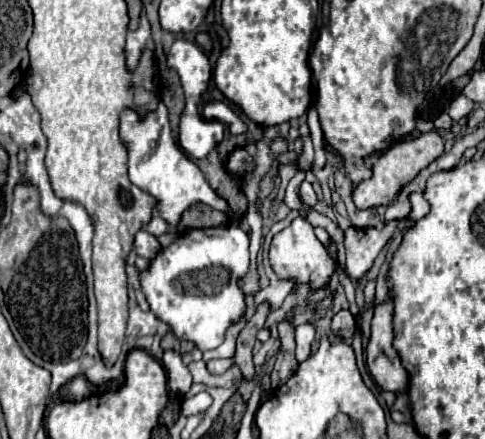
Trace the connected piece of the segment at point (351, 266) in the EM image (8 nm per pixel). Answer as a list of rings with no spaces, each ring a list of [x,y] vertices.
[[[350,227],[346,233],[346,271],[354,277],[360,279],[370,265],[374,263],[374,259],[378,257],[378,253],[382,251],[382,247],[386,245],[386,233],[380,233],[376,229],[356,229]]]

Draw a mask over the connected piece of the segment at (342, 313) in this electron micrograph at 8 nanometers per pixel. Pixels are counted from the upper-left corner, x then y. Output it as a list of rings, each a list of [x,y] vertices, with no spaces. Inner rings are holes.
[[[340,309],[334,317],[332,317],[332,335],[340,337],[340,339],[352,339],[356,333],[356,319],[350,313],[350,309]]]

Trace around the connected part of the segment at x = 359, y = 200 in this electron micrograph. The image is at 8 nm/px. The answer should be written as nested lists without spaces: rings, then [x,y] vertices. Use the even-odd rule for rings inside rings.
[[[430,131],[430,133],[420,135],[416,139],[398,141],[396,145],[392,145],[386,153],[382,153],[376,159],[372,179],[370,181],[362,181],[356,187],[356,191],[352,193],[352,199],[354,199],[356,207],[358,209],[372,209],[372,207],[380,207],[380,205],[390,205],[398,197],[402,187],[406,183],[410,183],[422,169],[426,169],[442,153],[444,153],[444,139],[436,131]]]

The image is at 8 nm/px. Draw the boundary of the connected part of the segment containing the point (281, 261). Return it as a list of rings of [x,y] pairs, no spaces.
[[[296,217],[290,223],[290,227],[286,227],[284,231],[280,231],[278,235],[274,235],[272,245],[270,245],[270,263],[272,263],[272,269],[280,277],[296,279],[298,283],[308,281],[314,289],[326,287],[326,283],[328,283],[328,279],[330,279],[332,271],[334,271],[334,261],[332,261],[330,253],[316,239],[314,227],[304,217]]]

